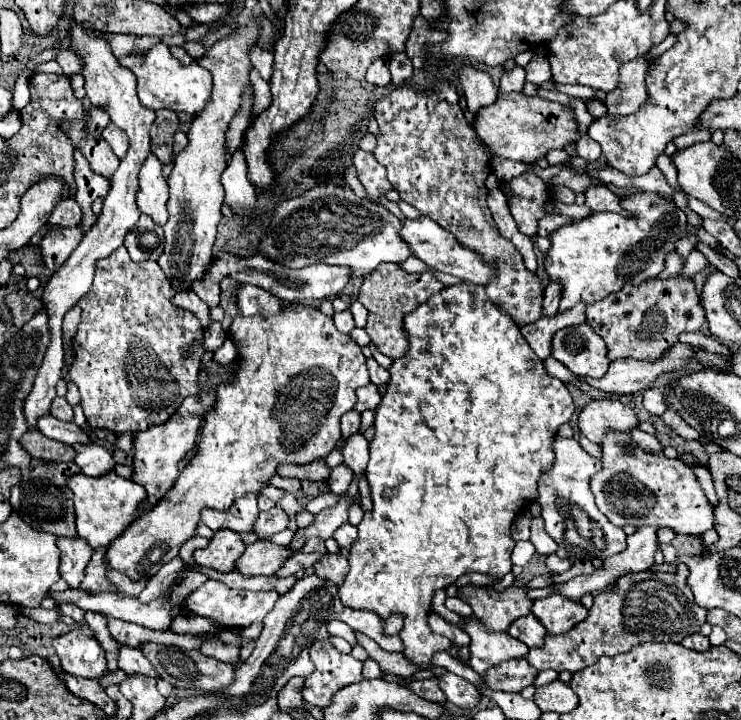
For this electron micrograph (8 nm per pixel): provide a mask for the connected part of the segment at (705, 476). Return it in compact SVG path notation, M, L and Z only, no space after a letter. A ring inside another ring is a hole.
M704 466L693 467L692 469L703 491L705 491L707 498L711 503L713 503L713 505L715 505L715 507L717 507L719 505L719 501L715 493L714 484L709 470Z

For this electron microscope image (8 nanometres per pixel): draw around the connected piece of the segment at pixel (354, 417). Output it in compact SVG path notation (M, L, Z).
M349 411L349 413L345 413L343 417L341 417L341 433L343 433L343 437L347 439L349 435L353 435L353 433L357 433L359 431L359 425L361 425L361 413L359 411Z

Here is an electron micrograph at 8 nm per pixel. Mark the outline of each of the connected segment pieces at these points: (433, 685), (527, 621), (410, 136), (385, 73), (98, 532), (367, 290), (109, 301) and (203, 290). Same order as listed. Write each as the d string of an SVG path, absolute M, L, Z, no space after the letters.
M435 677L431 679L417 679L417 681L409 681L405 683L407 689L411 689L415 695L433 701L433 703L445 703L445 693L439 689L439 681Z
M529 613L525 617L519 617L517 621L513 621L507 629L507 633L519 641L523 641L527 647L535 647L543 643L543 637L547 635L547 631L543 629L543 625L539 623L539 619Z
M441 83L435 93L431 95L419 95L409 85L395 89L391 95L387 95L383 101L377 101L375 119L379 123L379 139L375 149L375 159L387 167L387 179L391 181L393 189L399 191L401 199L409 205L417 207L423 215L435 219L443 229L451 231L463 245L469 249L479 249L487 261L497 261L499 265L499 279L495 279L491 285L485 285L485 293L491 299L491 303L499 305L503 313L513 317L513 321L519 327L525 327L541 317L541 303L543 303L543 289L535 273L527 271L521 259L521 253L515 249L515 245L505 239L485 203L487 199L487 187L485 177L489 175L489 157L483 153L479 145L479 137L475 129L467 123L461 107L459 107L459 95L455 93L455 87L449 83Z
M379 57L371 63L371 67L367 69L367 77L365 77L369 83L373 85L387 85L391 83L391 71L389 71L389 63L387 59Z
M83 473L69 479L69 489L75 493L75 525L77 535L89 543L93 551L109 547L139 515L139 505L147 501L147 491L117 473L107 473L107 477L87 477Z
M387 263L379 265L379 269L371 271L361 285L359 301L369 309L369 319L365 325L365 331L369 333L371 341L377 345L377 349L391 357L403 357L409 347L409 337L403 327L403 317L417 309L419 305L427 303L427 297L439 293L443 289L443 283L439 283L431 273L407 273L401 269L401 265Z
M121 245L119 249L115 249L115 253L111 253L111 257L105 257L101 261L97 261L97 271L95 271L95 279L93 279L93 285L89 289L87 295L83 295L79 299L79 307L83 309L83 317L81 317L81 323L79 323L79 329L75 333L75 339L73 339L73 349L75 349L75 359L73 359L73 365L69 369L69 377L77 383L79 387L79 393L81 393L81 407L83 407L83 413L87 417L87 423L91 429L109 429L113 431L115 435L121 435L125 431L131 431L131 433L139 433L139 431L145 431L153 425L161 425L167 421L167 417L171 417L179 405L183 403L185 397L189 395L195 395L197 393L197 373L199 373L199 365L201 365L201 359L203 359L203 327L199 325L199 319L195 315L191 315L189 311L185 309L179 309L171 303L171 297L175 295L175 289L171 286L171 283L167 281L167 277L163 277L163 271L161 267L157 265L157 261L141 261L141 263L135 263L131 261L125 245Z
M219 253L219 259L211 263L211 271L207 271L207 281L199 281L199 285L193 285L193 291L209 303L219 303L219 281L223 277L233 277L239 283L251 283L257 287L263 287L265 291L281 297L285 303L291 303L295 299L325 299L331 295L337 295L349 281L351 281L351 269L349 267L335 267L327 263L315 263L303 269L289 269L283 267L263 255L251 255L251 257L237 257L233 253Z

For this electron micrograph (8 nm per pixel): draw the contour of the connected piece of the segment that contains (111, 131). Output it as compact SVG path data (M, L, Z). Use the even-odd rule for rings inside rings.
M109 123L109 125L103 129L103 139L111 145L111 149L113 149L113 153L115 153L117 157L121 157L121 159L125 157L129 143L127 143L127 135L125 135L117 125Z

